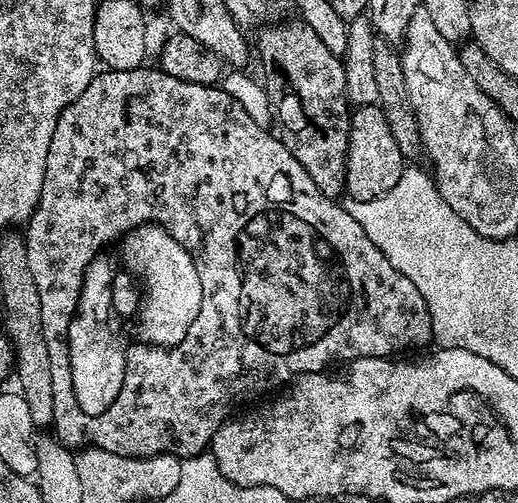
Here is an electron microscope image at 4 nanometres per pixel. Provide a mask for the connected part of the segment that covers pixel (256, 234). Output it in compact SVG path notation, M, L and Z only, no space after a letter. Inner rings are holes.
M141 67L138 69L131 69L130 71L118 71L117 69L108 69L107 71L97 72L96 77L90 83L90 87L86 87L86 91L82 91L82 95L78 95L78 99L74 99L74 103L70 103L70 107L66 107L62 111L62 115L58 119L58 123L54 127L54 139L50 139L50 155L46 155L46 172L43 175L42 193L39 195L38 207L35 208L35 213L31 219L29 219L24 227L24 242L26 243L26 257L29 260L30 272L33 273L34 283L37 284L38 299L41 300L41 314L42 314L42 339L46 339L46 348L48 354L50 354L50 376L52 380L52 386L54 386L54 422L62 423L62 421L68 421L68 425L73 431L69 437L66 437L67 444L72 447L79 446L80 440L84 440L84 443L91 443L95 448L105 449L106 451L114 451L114 455L126 455L127 457L148 457L148 451L154 451L156 445L160 445L156 439L158 433L162 433L164 429L164 421L166 419L158 419L162 415L166 415L168 411L172 411L174 405L182 407L184 401L192 401L192 415L194 415L194 421L192 421L192 431L196 431L196 439L192 439L192 451L194 451L194 457L197 457L200 453L205 452L211 446L212 436L218 431L218 427L222 427L222 423L228 420L241 408L239 407L243 401L248 401L251 397L256 397L260 393L260 389L272 389L275 385L283 386L285 383L291 382L293 379L300 376L302 373L319 373L327 370L331 361L341 361L341 363L347 363L356 360L358 357L392 357L393 355L400 355L404 352L403 349L412 349L408 351L420 351L423 350L424 344L427 341L433 340L432 335L432 320L428 314L428 308L426 307L426 299L422 299L422 295L418 291L418 287L414 287L414 283L410 283L410 279L406 279L406 275L402 275L402 271L398 271L394 267L394 263L390 263L390 259L386 259L386 255L382 255L382 251L378 251L378 247L374 247L374 243L370 243L370 235L366 235L366 231L362 231L362 227L358 223L358 219L354 219L354 215L348 213L347 208L343 204L334 203L333 198L327 197L326 194L320 193L318 187L314 183L314 179L310 179L310 175L306 175L306 167L302 167L302 163L298 163L298 159L294 159L294 155L290 155L290 151L282 144L279 136L275 132L269 131L260 122L255 121L251 115L246 111L246 107L242 107L242 103L238 103L229 95L223 87L217 87L216 85L199 85L198 83L186 83L182 79L174 79L174 75L166 75L159 67ZM145 223L155 223L161 226L165 226L168 232L172 233L174 239L178 243L184 245L189 249L194 249L194 256L198 269L199 278L202 281L202 305L201 310L198 312L198 317L194 319L193 326L190 327L185 338L180 343L172 348L161 348L159 345L149 345L143 343L136 343L129 348L126 355L125 373L121 378L122 387L118 392L118 397L113 401L112 405L106 411L102 412L102 415L86 415L80 412L78 402L74 395L74 389L71 386L71 369L70 369L70 351L68 350L67 331L70 327L73 310L79 299L82 267L89 264L92 255L97 254L101 249L100 245L105 241L110 241L114 238L117 240L121 238L125 233L131 229L137 228L139 225Z

